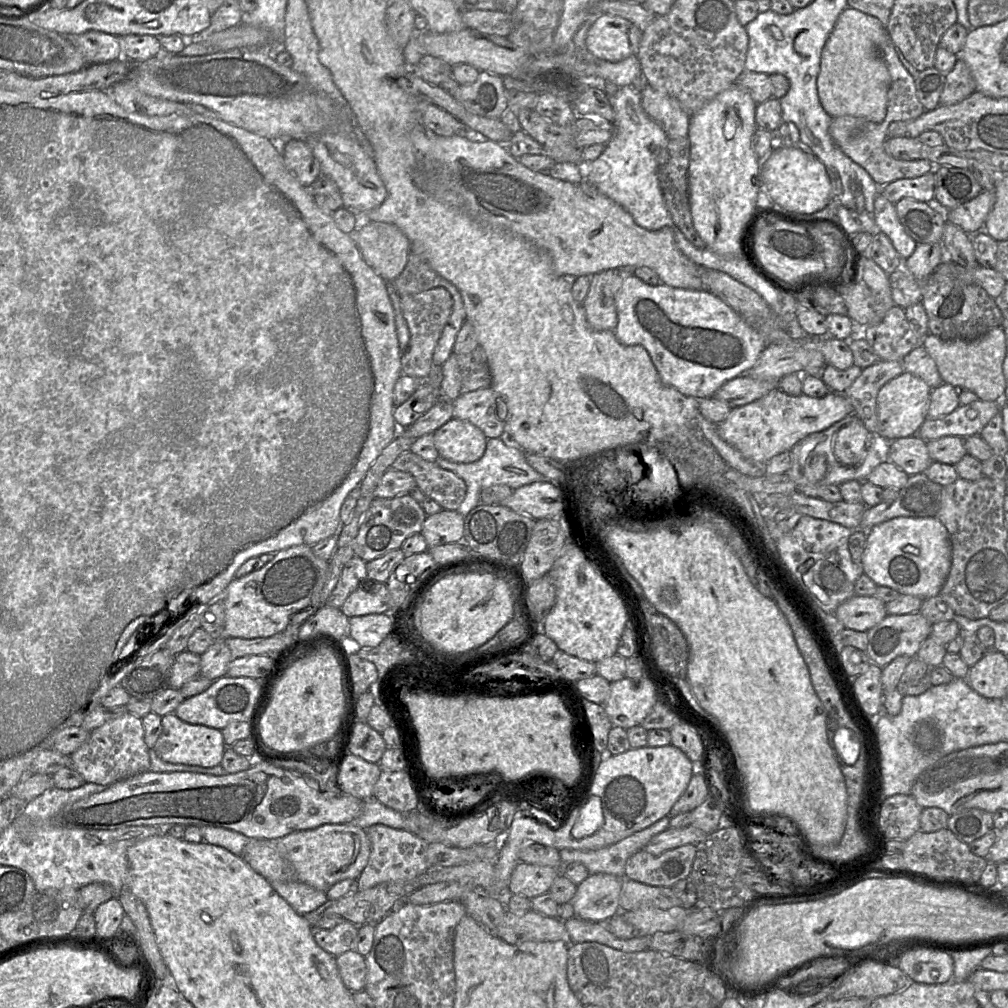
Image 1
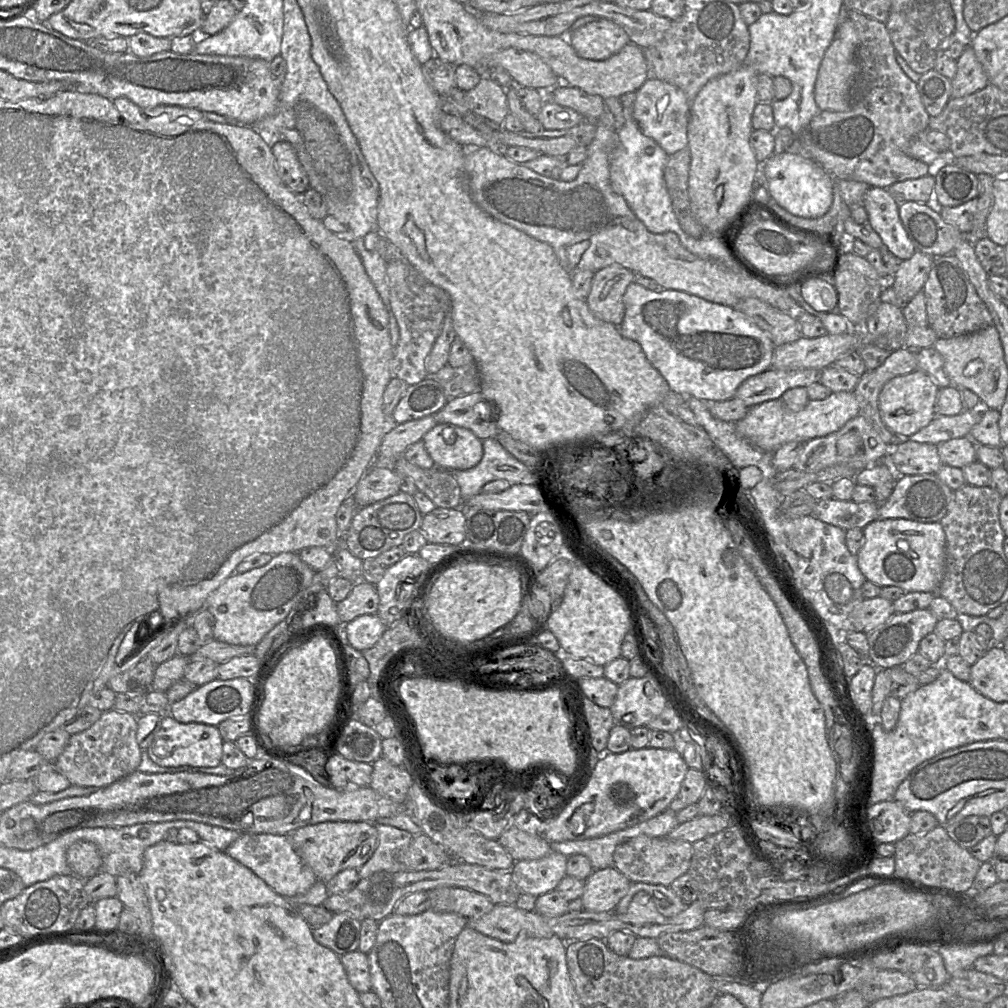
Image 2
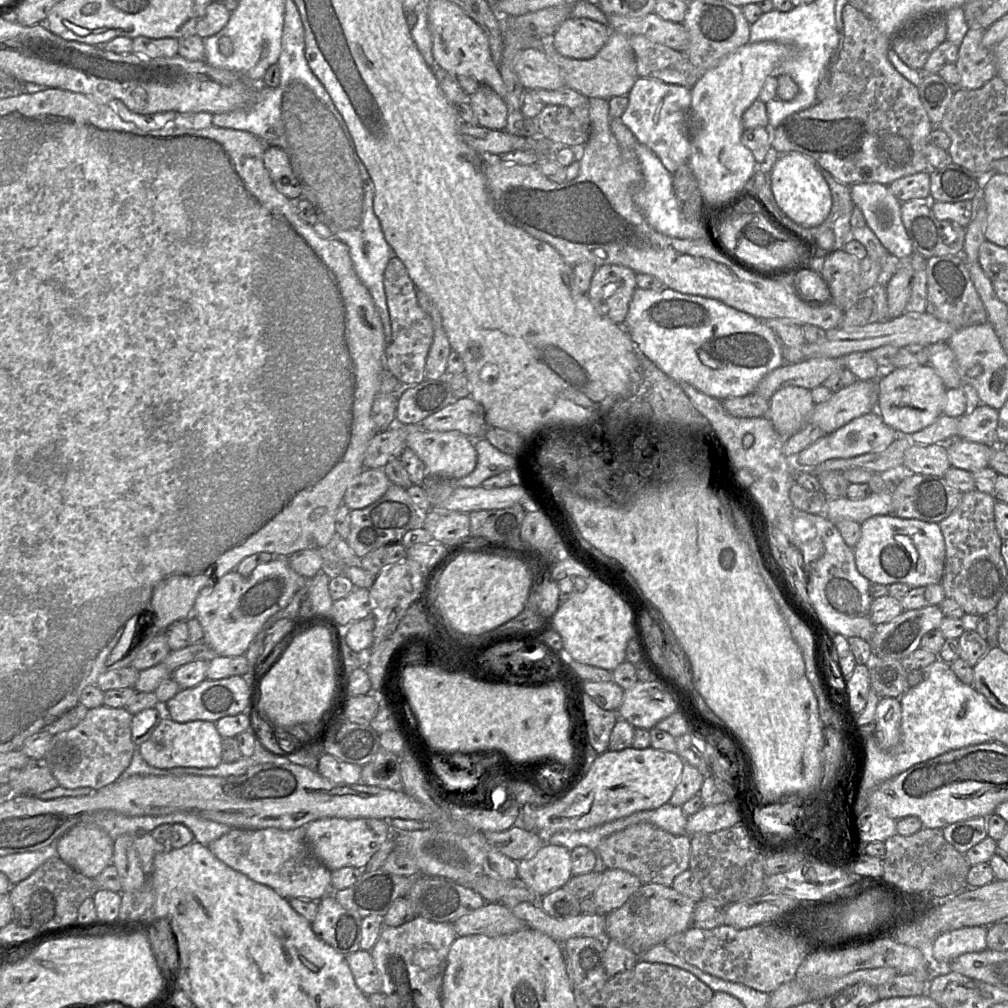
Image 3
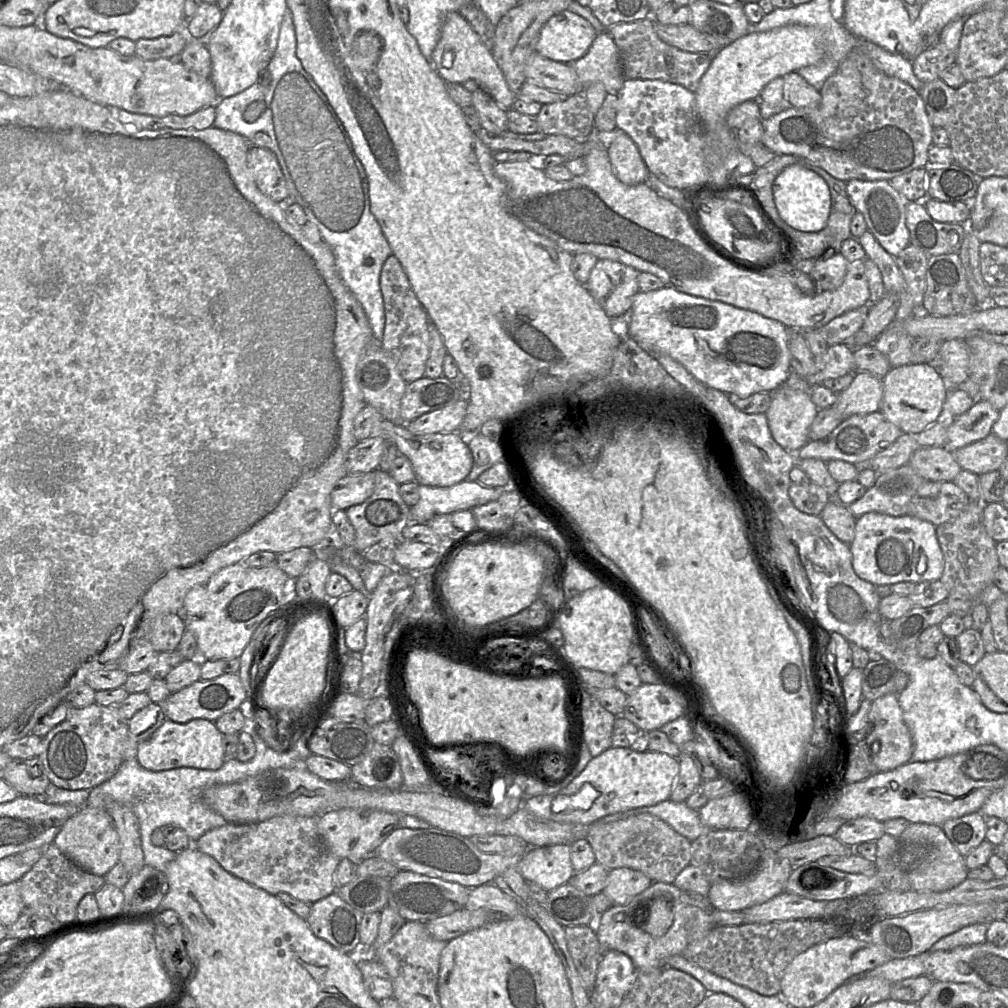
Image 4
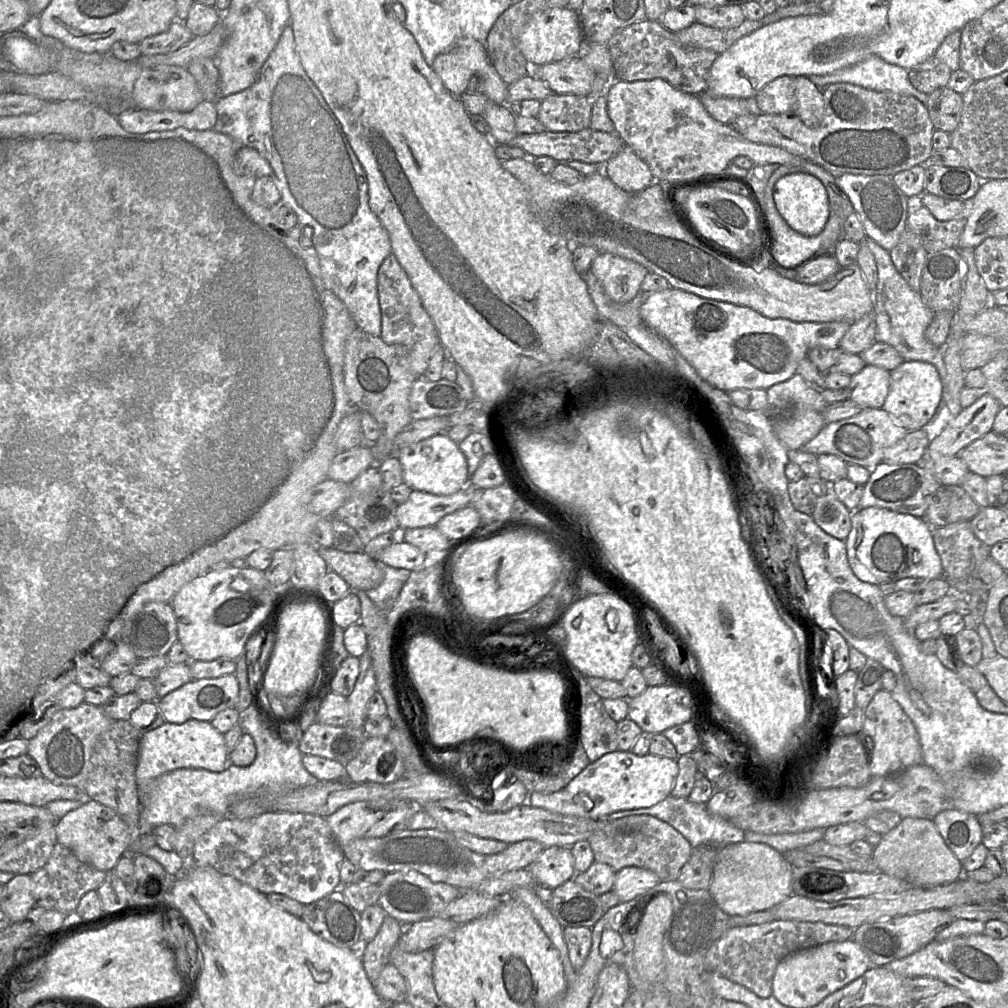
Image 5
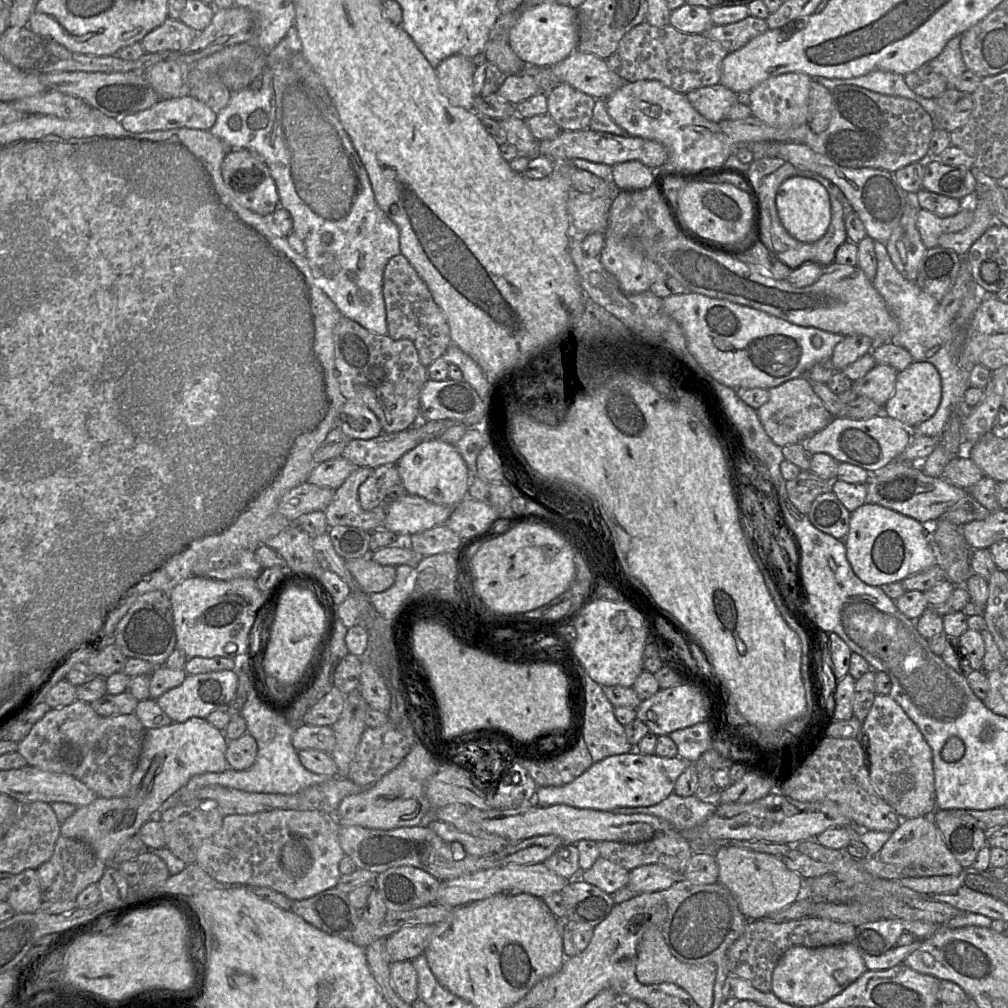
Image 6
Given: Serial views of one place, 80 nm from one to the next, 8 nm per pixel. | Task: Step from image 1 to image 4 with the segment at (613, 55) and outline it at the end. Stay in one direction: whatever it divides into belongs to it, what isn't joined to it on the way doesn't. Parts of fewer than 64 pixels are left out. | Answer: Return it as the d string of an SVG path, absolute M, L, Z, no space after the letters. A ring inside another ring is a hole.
M564 10L554 14L544 24L535 52L551 60L572 62L587 53L597 35L588 20Z

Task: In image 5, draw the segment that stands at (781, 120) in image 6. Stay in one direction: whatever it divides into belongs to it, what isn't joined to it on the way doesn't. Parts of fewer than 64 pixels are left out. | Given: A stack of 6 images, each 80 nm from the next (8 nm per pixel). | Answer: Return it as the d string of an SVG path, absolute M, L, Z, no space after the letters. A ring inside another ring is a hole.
M783 75L767 83L755 96L761 113L784 114L795 112L795 80Z

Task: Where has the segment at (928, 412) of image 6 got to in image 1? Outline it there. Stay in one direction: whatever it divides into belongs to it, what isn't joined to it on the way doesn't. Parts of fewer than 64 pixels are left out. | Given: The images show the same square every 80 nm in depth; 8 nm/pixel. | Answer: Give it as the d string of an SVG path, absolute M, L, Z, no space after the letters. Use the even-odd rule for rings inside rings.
M908 372L887 382L877 395L878 435L881 448L887 442L917 435L921 425L927 419L927 410L932 389L920 378Z

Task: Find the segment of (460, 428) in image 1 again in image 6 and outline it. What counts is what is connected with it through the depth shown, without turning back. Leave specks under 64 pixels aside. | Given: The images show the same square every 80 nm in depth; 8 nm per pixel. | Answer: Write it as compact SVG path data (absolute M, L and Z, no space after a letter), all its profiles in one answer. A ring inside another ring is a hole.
M438 438L424 441L409 450L396 466L401 484L410 495L447 506L457 506L467 496L470 471L456 447Z

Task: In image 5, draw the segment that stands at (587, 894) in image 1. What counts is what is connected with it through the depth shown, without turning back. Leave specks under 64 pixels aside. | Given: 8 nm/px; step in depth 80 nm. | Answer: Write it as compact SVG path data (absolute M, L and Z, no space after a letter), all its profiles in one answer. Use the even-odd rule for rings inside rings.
M625 867L615 874L612 891L620 903L646 894L661 882L653 871L639 867Z

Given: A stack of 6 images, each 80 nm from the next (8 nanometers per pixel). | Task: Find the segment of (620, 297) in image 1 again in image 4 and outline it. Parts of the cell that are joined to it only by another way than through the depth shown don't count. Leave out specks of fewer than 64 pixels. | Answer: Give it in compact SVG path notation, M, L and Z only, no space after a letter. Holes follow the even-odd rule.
M672 287L639 291L630 311L629 335L640 348L651 355L668 355L699 381L727 395L745 398L755 393L773 393L784 385L792 371L788 349L790 330L780 322L755 312L688 295Z

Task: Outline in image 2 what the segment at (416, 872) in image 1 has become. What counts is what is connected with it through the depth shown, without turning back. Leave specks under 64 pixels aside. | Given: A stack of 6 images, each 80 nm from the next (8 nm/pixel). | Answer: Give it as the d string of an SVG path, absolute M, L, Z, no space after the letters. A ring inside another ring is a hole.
M375 824L379 843L372 857L359 870L360 879L367 878L380 871L403 871L403 864L398 861L399 851L407 847L413 835L399 828Z

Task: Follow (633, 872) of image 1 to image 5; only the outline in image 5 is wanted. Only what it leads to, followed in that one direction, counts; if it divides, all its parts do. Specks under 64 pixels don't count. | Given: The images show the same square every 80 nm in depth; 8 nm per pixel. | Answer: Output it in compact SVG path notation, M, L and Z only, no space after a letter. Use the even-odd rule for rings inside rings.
M633 815L598 820L603 820L602 827L595 830L587 841L594 861L609 865L615 872L625 867L639 867L653 871L661 881L675 881L693 854L692 846L682 834L653 816Z

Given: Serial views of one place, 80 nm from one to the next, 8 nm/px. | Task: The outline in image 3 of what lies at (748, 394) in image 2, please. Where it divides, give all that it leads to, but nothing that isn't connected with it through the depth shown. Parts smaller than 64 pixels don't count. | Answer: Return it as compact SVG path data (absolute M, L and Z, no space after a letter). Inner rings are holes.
M844 357L811 358L796 364L784 363L768 373L759 382L753 394L770 400L775 392L788 386L812 390L843 368L846 368Z

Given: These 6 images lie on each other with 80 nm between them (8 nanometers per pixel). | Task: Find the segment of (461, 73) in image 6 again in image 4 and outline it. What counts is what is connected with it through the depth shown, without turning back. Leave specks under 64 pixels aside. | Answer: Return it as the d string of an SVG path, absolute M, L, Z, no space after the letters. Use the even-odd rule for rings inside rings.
M449 12L442 25L440 39L432 53L433 68L445 82L463 84L474 79L479 88L489 94L501 107L512 107L516 95L508 87L491 51L470 23L458 12Z

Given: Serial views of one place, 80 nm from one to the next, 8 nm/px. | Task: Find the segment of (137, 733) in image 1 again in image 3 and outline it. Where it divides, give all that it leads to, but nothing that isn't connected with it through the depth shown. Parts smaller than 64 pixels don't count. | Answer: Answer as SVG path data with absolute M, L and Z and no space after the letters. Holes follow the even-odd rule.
M100 706L89 709L85 718L74 728L53 735L44 759L48 762L59 786L69 789L90 787L97 790L117 781L129 766L136 749L131 734L132 719L133 715L125 708Z

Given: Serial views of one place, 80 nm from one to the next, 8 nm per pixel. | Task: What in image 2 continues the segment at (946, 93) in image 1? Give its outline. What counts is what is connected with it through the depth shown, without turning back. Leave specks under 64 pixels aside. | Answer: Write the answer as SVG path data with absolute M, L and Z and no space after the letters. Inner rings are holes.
M970 44L957 59L957 72L951 80L951 98L970 95L989 84L989 79L982 64L977 59Z

